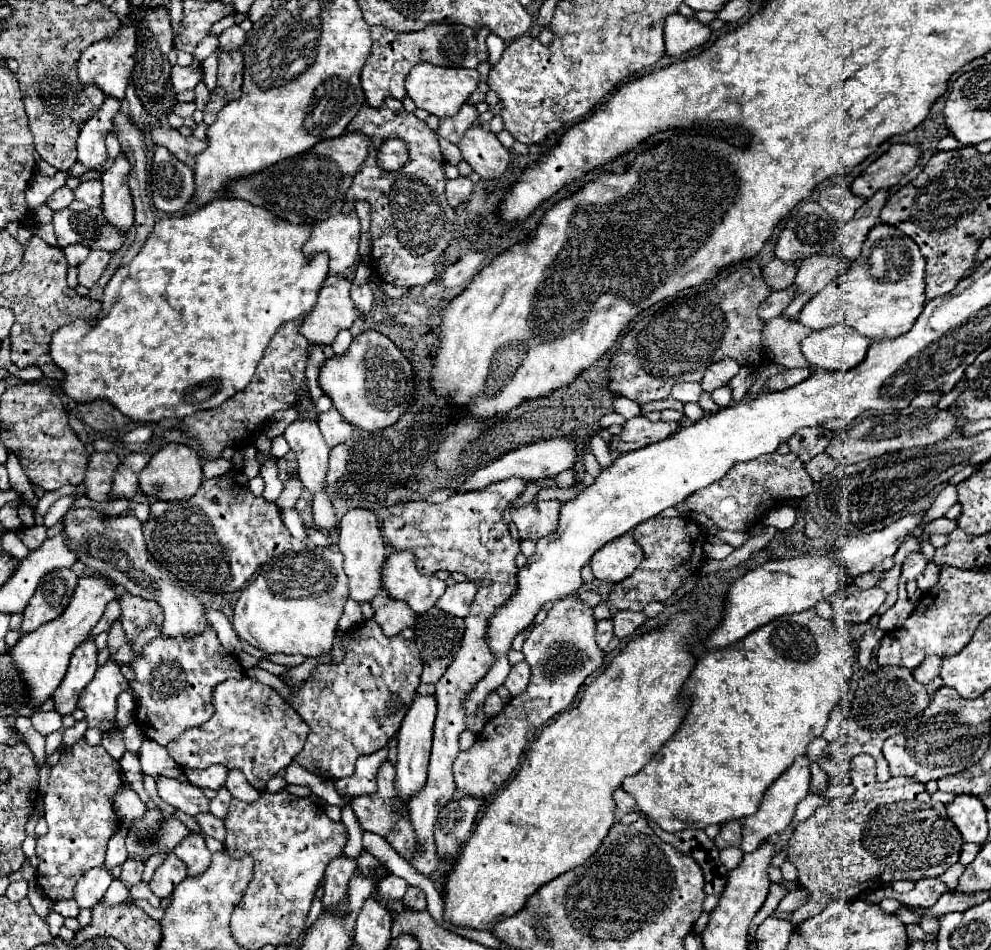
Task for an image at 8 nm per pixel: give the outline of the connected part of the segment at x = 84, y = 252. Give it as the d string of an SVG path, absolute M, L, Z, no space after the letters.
M68 245L68 247L64 249L64 255L66 255L70 267L80 265L80 263L88 257L88 253L90 253L90 249L86 249L84 245Z

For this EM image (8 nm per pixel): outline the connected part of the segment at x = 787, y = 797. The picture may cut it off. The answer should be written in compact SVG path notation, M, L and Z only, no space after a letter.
M802 755L802 757L798 757L794 763L792 763L792 767L788 767L768 789L766 789L766 793L764 793L764 797L762 797L762 801L760 801L760 807L758 807L758 811L754 813L754 815L750 815L750 817L744 817L744 821L742 821L742 845L740 845L740 849L744 851L744 853L750 853L750 851L754 851L762 841L766 841L770 835L776 835L776 833L782 833L788 825L790 825L790 821L792 821L792 817L794 817L794 811L796 811L796 805L808 795L808 791L810 791L810 769L808 769L808 759Z

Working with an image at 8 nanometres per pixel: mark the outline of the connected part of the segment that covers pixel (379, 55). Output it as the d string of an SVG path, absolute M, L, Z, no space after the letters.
M382 25L372 27L372 53L366 59L366 65L362 69L362 89L366 95L366 101L370 107L382 105L386 97L404 99L404 79L410 73L410 69L422 61L432 61L434 65L446 65L446 67L476 67L482 61L488 61L488 47L486 37L490 29L486 27L466 27L466 25L432 25L422 31L414 33L394 33Z

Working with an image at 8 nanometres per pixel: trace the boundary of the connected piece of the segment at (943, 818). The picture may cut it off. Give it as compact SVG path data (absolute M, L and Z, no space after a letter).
M870 755L854 757L850 763L850 775L852 785L856 787L854 795L848 799L828 799L810 819L796 827L788 841L786 851L798 869L798 883L808 891L806 903L790 917L794 927L820 913L834 899L856 899L858 893L874 891L878 883L892 883L896 879L918 881L922 877L940 877L958 861L962 835L948 819L946 807L934 803L922 783L906 777L892 777L886 783L880 783Z

